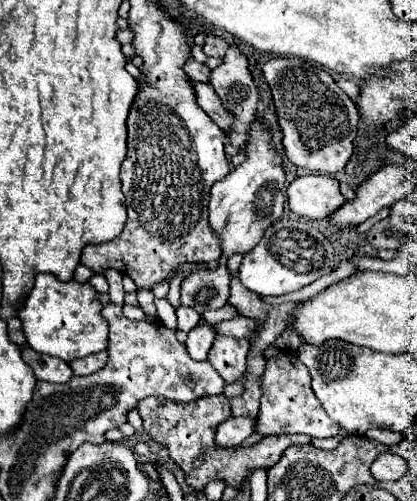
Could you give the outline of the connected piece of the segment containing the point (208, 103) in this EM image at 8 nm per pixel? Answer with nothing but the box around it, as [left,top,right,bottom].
[193,82,235,132]

